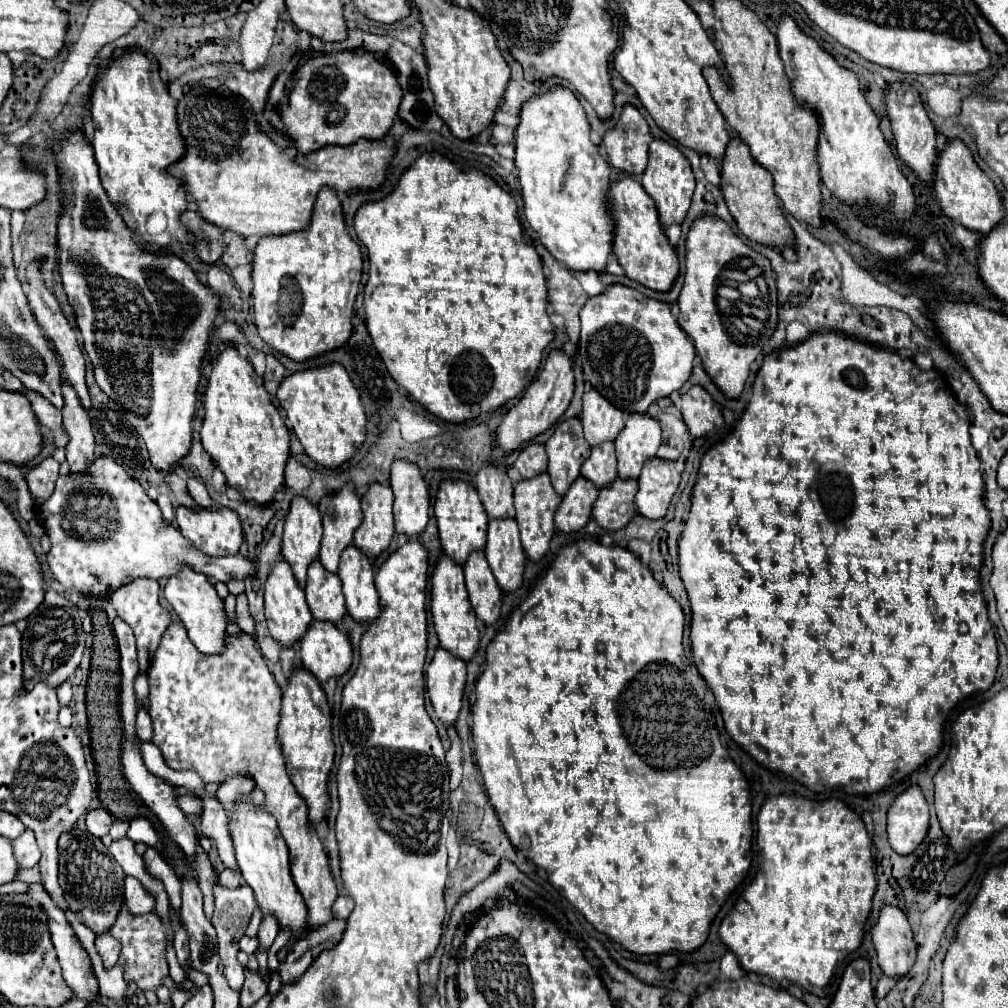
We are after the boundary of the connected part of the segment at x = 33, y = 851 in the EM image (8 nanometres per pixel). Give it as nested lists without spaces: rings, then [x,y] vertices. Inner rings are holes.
[[[24,830],[24,834],[20,838],[16,838],[12,842],[14,846],[14,854],[18,858],[20,868],[34,868],[40,860],[40,848],[36,844],[36,836],[32,830]]]

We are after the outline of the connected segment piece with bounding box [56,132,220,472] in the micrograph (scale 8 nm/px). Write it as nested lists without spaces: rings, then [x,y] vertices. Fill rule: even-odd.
[[[82,132],[60,140],[56,160],[60,166],[60,182],[68,198],[58,222],[58,266],[84,338],[84,348],[94,364],[96,384],[120,406],[126,420],[138,430],[146,442],[152,466],[160,472],[172,472],[190,452],[200,366],[214,330],[214,320],[220,312],[220,296],[204,286],[184,260],[172,254],[150,254],[132,240],[132,232],[100,184],[92,146],[84,140]],[[74,176],[84,176],[84,184],[76,184]]]

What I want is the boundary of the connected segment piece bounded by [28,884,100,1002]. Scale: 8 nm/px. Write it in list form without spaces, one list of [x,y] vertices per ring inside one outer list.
[[[32,884],[30,890],[28,890],[28,896],[30,896],[32,900],[38,900],[38,902],[42,904],[42,910],[48,914],[48,926],[50,926],[52,942],[54,942],[54,946],[56,946],[58,960],[60,960],[60,966],[62,966],[62,972],[64,972],[66,984],[72,986],[76,998],[80,998],[80,1000],[84,1000],[84,1002],[86,1002],[86,1000],[90,1002],[92,996],[98,996],[98,994],[100,994],[100,992],[98,992],[98,980],[94,978],[96,974],[94,974],[92,962],[90,962],[88,954],[86,954],[86,950],[82,948],[82,944],[80,944],[76,932],[72,930],[72,926],[70,926],[70,922],[66,920],[64,912],[62,912],[62,910],[52,902],[52,898],[46,894],[46,890],[42,888],[42,884]]]

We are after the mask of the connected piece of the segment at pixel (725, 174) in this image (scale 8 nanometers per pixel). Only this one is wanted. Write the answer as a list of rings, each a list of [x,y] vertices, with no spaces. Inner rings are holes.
[[[738,138],[730,140],[722,160],[720,174],[722,174],[722,194],[742,234],[752,242],[758,242],[762,246],[770,246],[776,250],[794,248],[794,230],[790,228],[784,216],[784,210],[780,206],[780,200],[774,192],[772,174],[766,172],[758,162],[754,162],[748,146],[744,144],[740,146]]]

